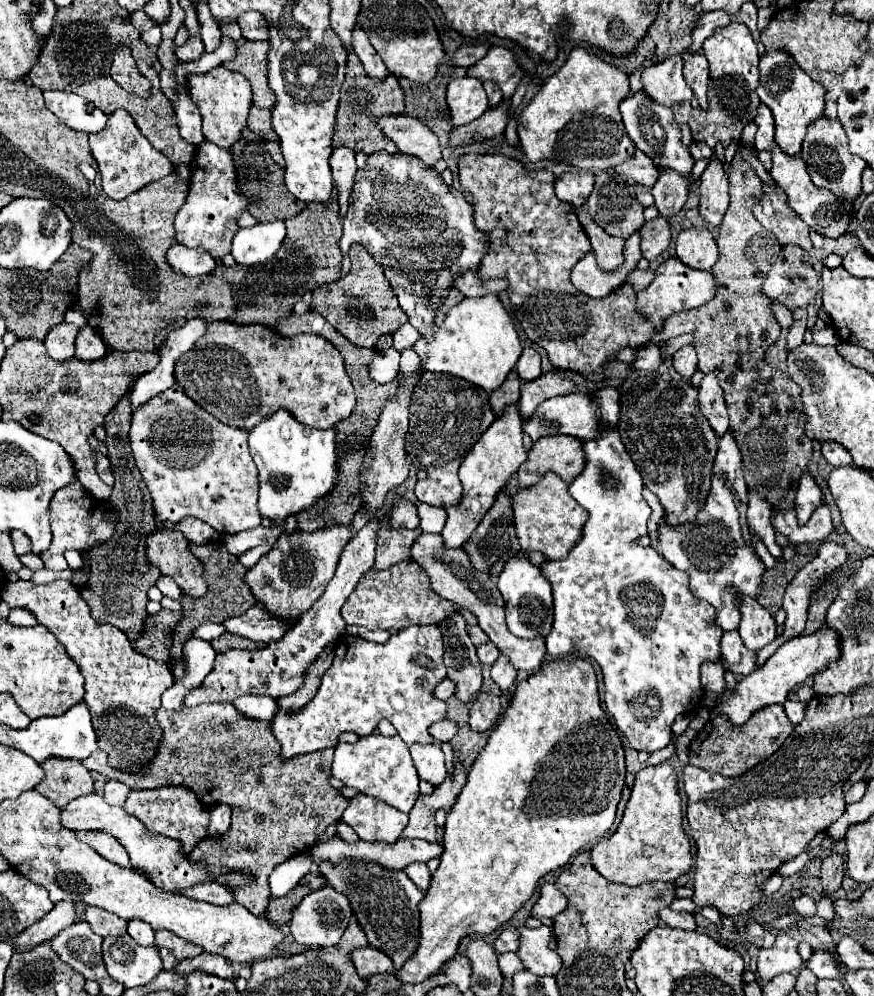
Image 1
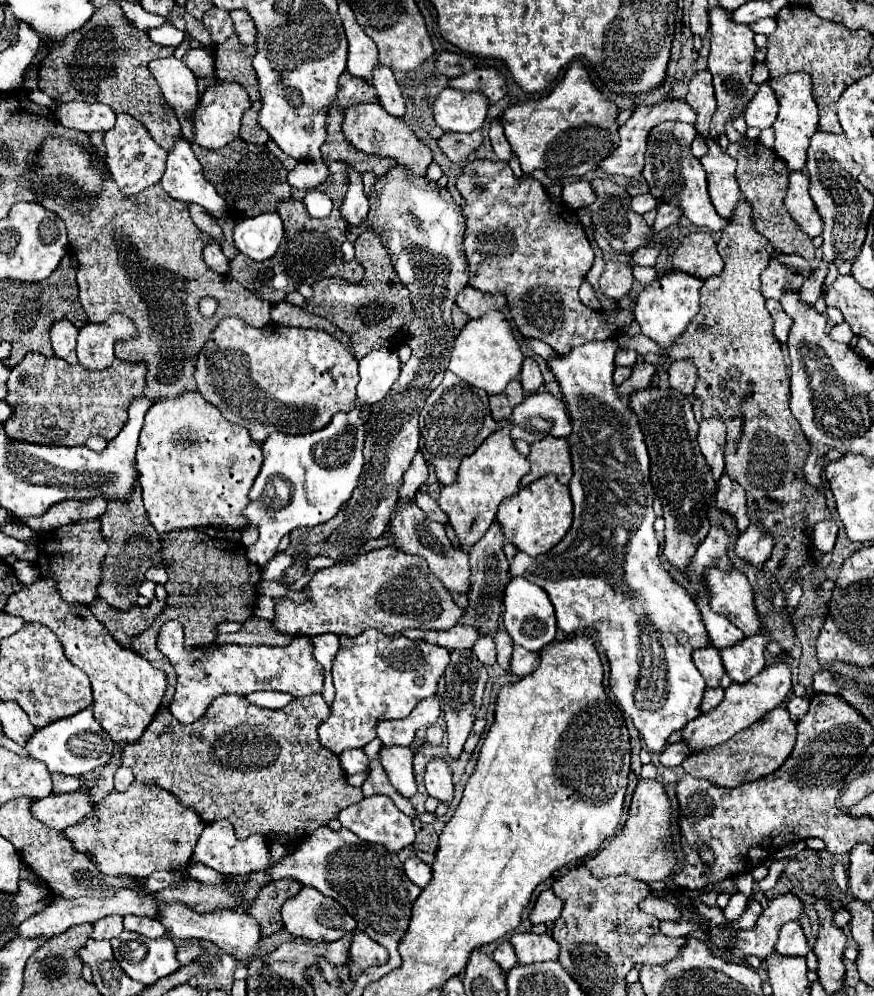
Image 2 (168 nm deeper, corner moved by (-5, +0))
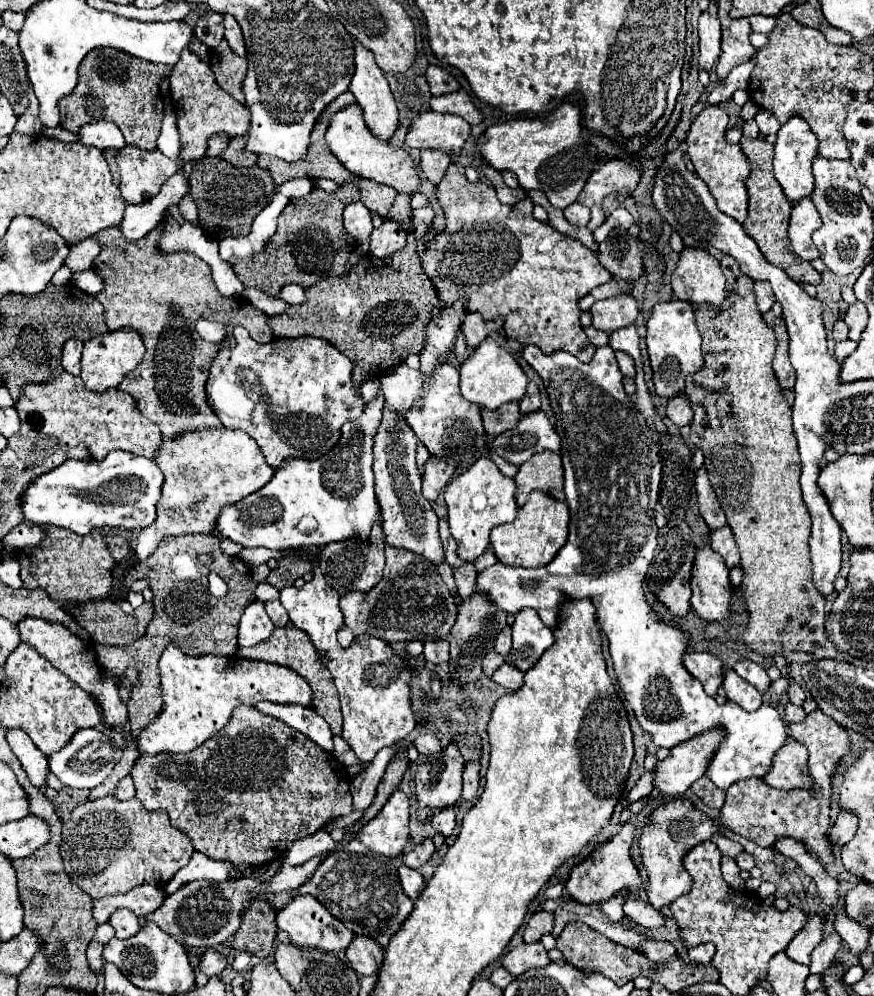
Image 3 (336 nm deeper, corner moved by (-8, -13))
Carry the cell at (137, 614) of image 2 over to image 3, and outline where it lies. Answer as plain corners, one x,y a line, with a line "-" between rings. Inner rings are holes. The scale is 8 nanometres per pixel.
112,598
92,602
84,608
68,610
90,638
104,646
128,646
144,636
148,622
154,616
154,606
144,602
132,614
124,614

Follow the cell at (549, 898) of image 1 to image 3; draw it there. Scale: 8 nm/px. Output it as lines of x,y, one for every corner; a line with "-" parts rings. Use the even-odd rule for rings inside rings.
538,910
532,914
532,918
526,924
526,932
524,932
524,940
530,942
538,942
544,934
550,934
554,928
554,914
546,912
546,910

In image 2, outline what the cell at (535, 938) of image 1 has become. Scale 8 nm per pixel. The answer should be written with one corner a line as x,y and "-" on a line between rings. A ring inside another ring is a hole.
531,931
515,933
509,941
515,949
519,963
523,965
539,963
539,961
555,961
559,957
559,945
547,933
543,935
535,935

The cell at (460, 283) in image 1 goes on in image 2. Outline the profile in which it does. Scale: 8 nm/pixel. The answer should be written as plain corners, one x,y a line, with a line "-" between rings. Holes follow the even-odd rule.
465,287
465,289
457,295
455,303
459,305
459,309
461,309
463,313
467,313
469,319
479,319
479,317
483,317
483,313
487,313
487,311
491,311
491,309
503,309
505,303
507,303
507,299
505,299
501,293
491,297
491,295
483,295
483,293
477,291
477,289

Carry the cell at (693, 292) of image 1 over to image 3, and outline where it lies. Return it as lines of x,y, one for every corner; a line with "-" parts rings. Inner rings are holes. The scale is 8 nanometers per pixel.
672,298
668,302
658,302
652,308
650,320
646,322
646,344
648,344
650,364
654,370
656,392
664,398
672,398
680,390
684,390
684,378
692,372
698,372
704,364
700,352
702,336
698,334
694,306
686,300

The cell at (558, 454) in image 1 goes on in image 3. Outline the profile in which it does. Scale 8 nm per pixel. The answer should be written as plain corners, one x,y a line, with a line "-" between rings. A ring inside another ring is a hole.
540,452
524,462
516,474
516,502
518,506
526,504
526,498
532,490
542,490
556,500
564,500
564,470
558,452

